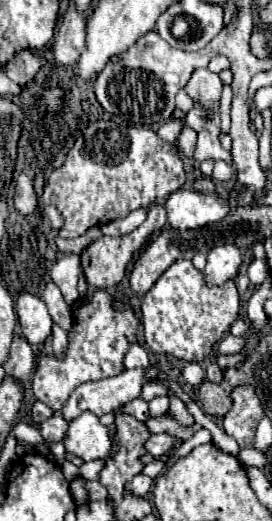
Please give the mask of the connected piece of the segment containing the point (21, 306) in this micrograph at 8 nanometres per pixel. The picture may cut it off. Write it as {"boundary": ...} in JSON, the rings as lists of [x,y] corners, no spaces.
{"boundary":[[[22,293],[16,301],[16,315],[22,327],[22,335],[32,343],[38,345],[50,335],[52,319],[44,301],[32,293]]]}

